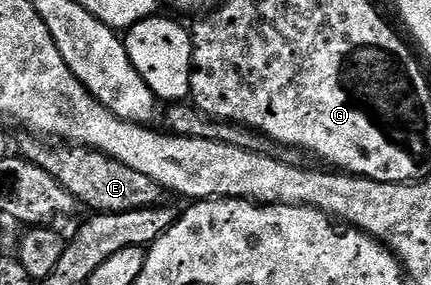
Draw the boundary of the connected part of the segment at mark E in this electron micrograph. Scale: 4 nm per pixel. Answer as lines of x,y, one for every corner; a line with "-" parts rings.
24,137
22,157
29,159
33,164
45,168
65,192
74,196
76,203
88,206
88,211
101,214
120,214
134,210
150,210
160,205
161,196
165,191
149,176
129,168
129,164
121,164
109,156
99,153
98,150
88,150
78,146
68,145
63,150
46,150
44,143
38,137

